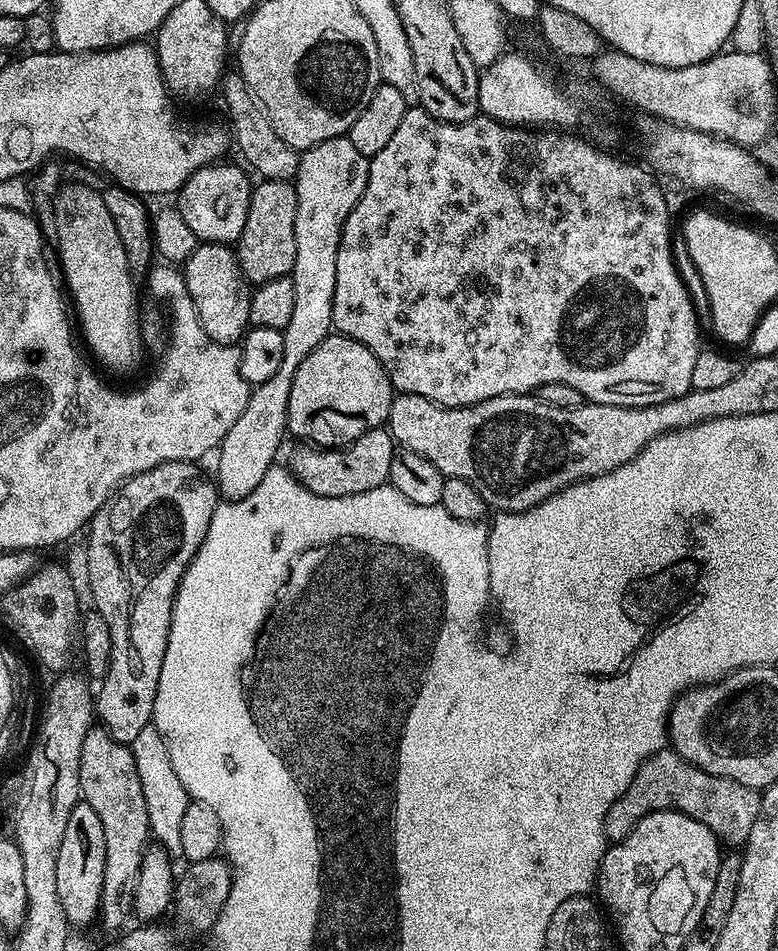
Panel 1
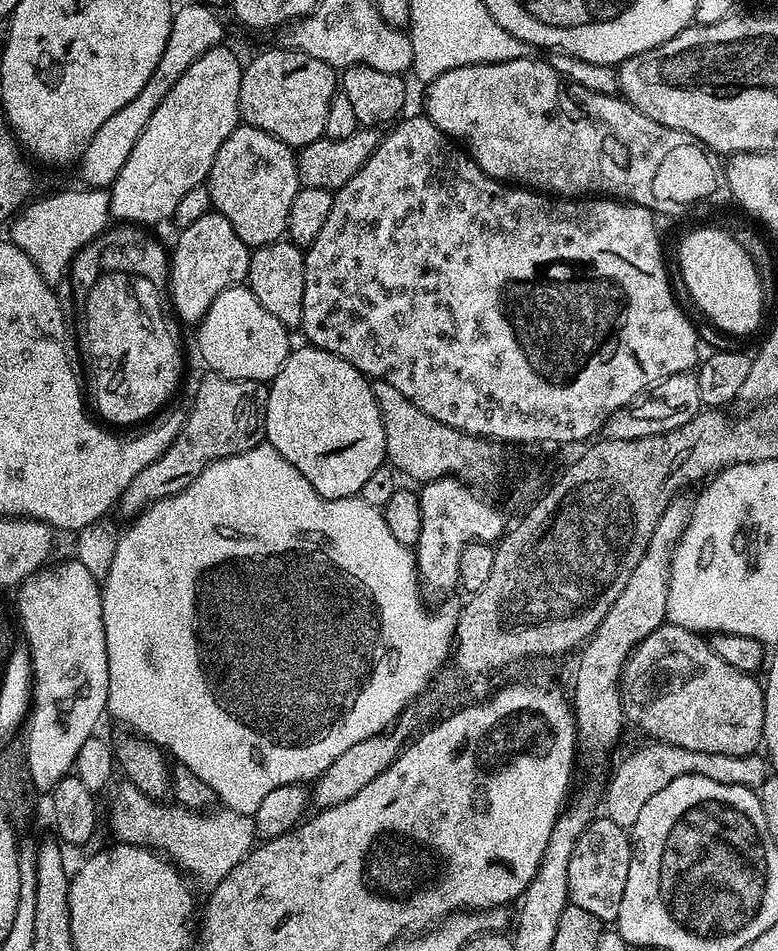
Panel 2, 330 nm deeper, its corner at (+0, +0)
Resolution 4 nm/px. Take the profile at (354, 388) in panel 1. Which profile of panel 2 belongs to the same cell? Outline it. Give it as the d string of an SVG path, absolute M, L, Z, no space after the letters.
M303 346L289 351L282 370L267 385L268 405L264 434L272 445L318 494L327 500L341 500L347 496L359 497L362 485L372 477L374 470L385 467L386 438L378 402L372 393L369 377L340 356L321 348Z

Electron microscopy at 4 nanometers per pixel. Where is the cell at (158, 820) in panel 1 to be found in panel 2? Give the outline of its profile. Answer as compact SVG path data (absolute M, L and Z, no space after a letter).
M121 783L110 810L113 836L121 843L148 847L162 853L206 888L216 887L256 844L255 819L249 813L218 808L201 814L182 805L152 800L133 784Z

